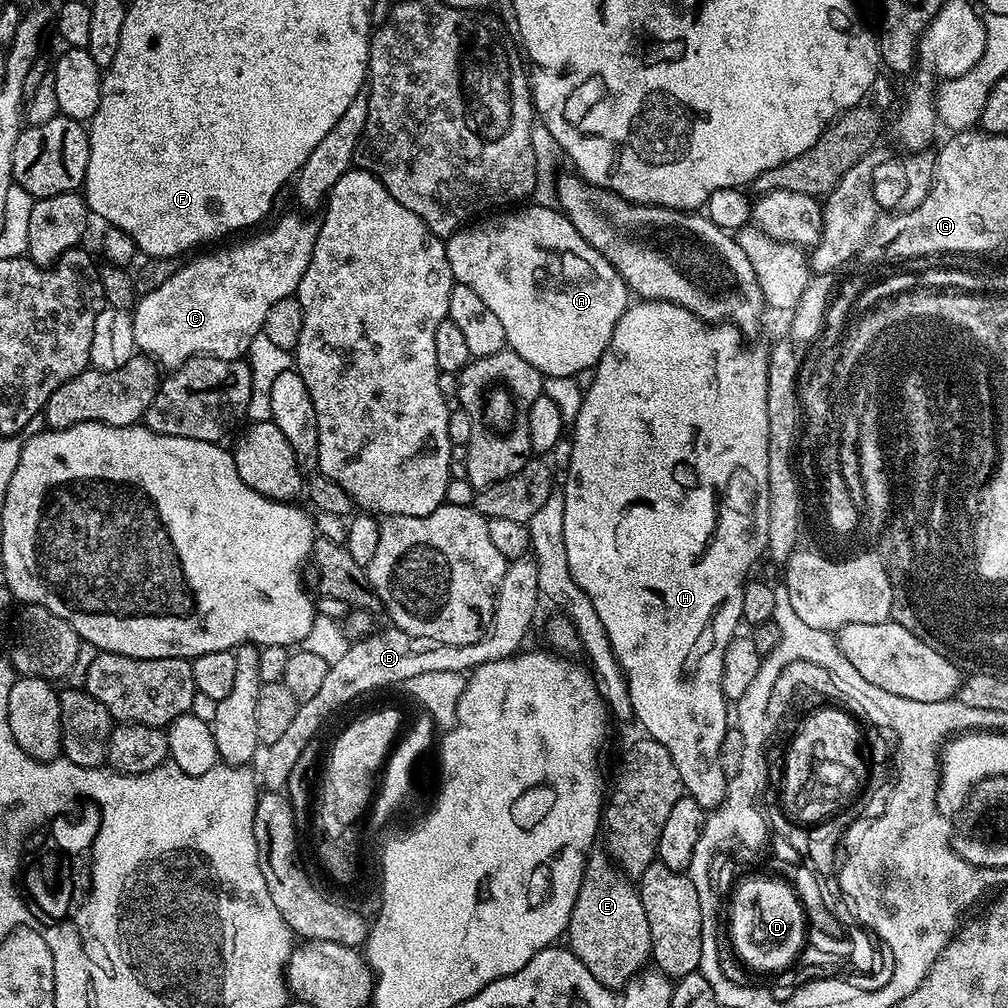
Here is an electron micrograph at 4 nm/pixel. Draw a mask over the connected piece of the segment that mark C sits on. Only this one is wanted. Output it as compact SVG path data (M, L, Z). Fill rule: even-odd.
M284 216L281 218L280 221L277 222L276 225L273 226L273 228L268 228L265 230L265 232L257 231L255 234L252 234L252 235L257 234L257 236L252 236L249 238L249 240L240 240L237 242L237 244L230 245L229 248L220 248L217 250L217 252L208 252L205 254L205 256L200 256L197 258L197 260L190 261L189 264L181 263L179 267L177 267L175 274L173 274L170 278L166 278L166 282L162 282L162 286L158 286L158 290L150 290L149 292L143 293L143 295L141 295L139 299L137 299L135 307L132 308L131 314L132 314L132 325L134 326L134 342L136 343L137 349L139 349L139 351L143 353L143 355L147 356L148 359L155 360L157 365L159 365L159 367L164 370L181 368L181 366L184 365L184 363L194 358L195 356L213 356L214 358L222 358L223 360L238 360L247 357L251 343L254 342L257 335L263 333L264 323L266 322L266 313L270 311L270 306L274 306L274 302L282 302L282 298L286 298L287 296L295 296L298 282L302 282L302 274L306 274L306 266L310 266L310 254L314 254L314 242L316 241L316 230L317 225L315 223L311 224L310 221L303 220L303 218L300 216Z

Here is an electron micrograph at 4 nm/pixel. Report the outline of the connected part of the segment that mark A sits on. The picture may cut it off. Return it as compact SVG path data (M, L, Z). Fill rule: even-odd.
M531 204L489 215L476 222L481 224L461 227L447 237L452 279L455 283L470 286L474 294L480 295L482 303L499 319L506 333L507 347L526 358L541 376L576 378L587 368L588 371L595 369L606 346L610 346L614 326L618 326L618 318L622 318L629 306L630 289L612 263L574 230L559 207Z

